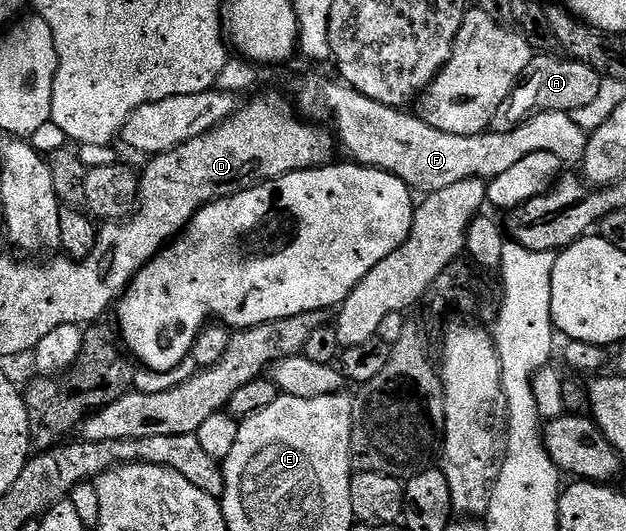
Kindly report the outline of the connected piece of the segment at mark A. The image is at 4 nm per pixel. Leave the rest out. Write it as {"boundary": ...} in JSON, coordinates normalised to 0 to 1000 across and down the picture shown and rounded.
{"boundary":[[[861,98],[850,107],[842,137],[835,141],[823,171],[816,175],[815,190],[829,192],[829,222],[847,224],[850,218],[896,211],[914,215],[922,203],[935,203],[960,173],[963,141],[957,139],[941,121],[917,117],[914,109],[891,105],[880,98]]]}

